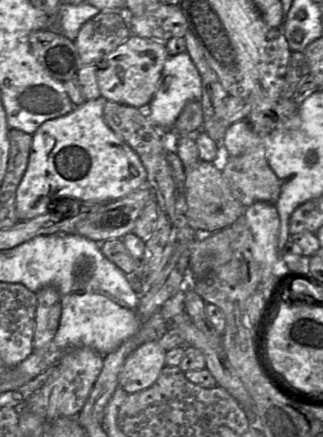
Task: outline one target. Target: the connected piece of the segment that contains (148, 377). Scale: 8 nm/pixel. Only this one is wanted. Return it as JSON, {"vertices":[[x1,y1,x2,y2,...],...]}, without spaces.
{"vertices":[[150,340,140,345,126,359,118,375,119,387,124,389,128,394,133,394,152,386,159,377,162,369,166,366,165,356,166,351,160,347,158,340]]}

